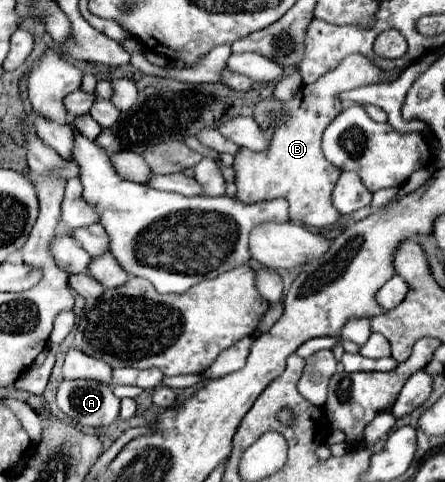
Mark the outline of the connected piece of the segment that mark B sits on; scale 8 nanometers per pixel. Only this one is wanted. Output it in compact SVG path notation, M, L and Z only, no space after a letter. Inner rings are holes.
M357 53L343 59L341 65L329 75L323 75L311 85L303 85L297 91L295 99L289 103L281 103L273 97L259 101L257 107L253 109L253 117L261 127L265 129L271 127L269 113L281 115L283 121L275 127L275 135L269 151L255 153L241 149L241 155L235 157L235 171L237 171L235 185L237 185L239 201L261 203L283 197L289 203L291 221L299 221L307 227L317 227L317 229L331 227L335 221L339 221L341 213L333 207L331 193L341 175L341 169L329 163L321 149L323 131L341 109L341 101L337 99L337 95L345 89L357 89L373 83L389 83L395 81L399 75L401 69L383 71L369 57Z

